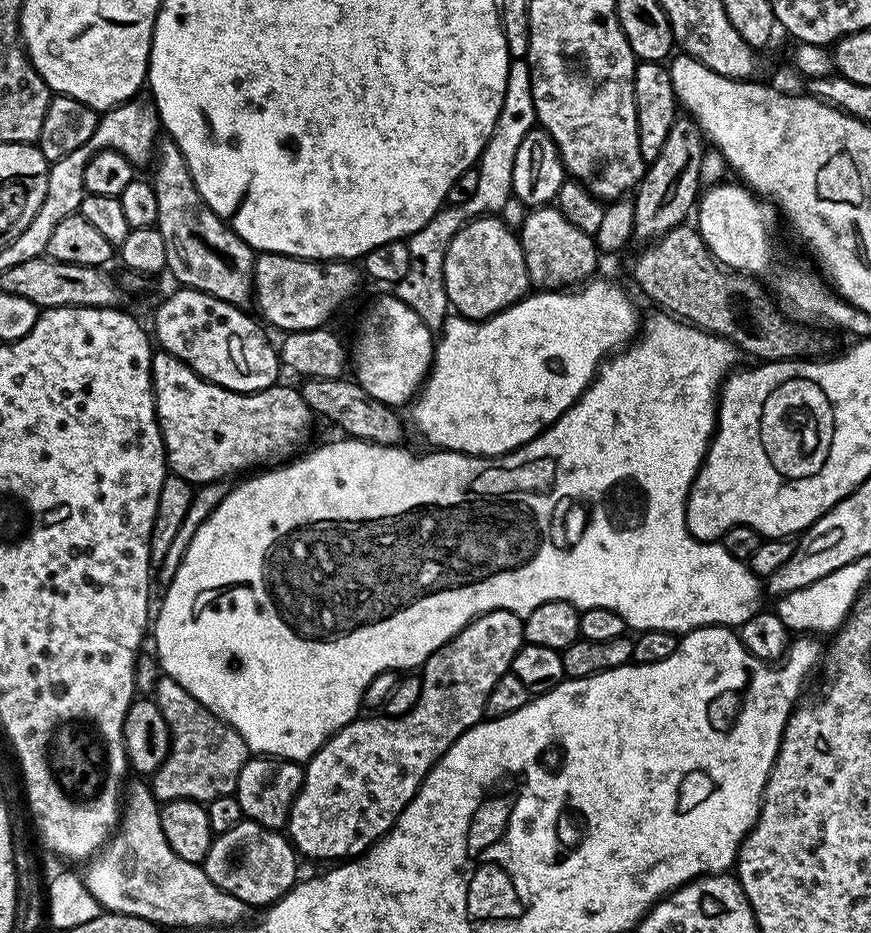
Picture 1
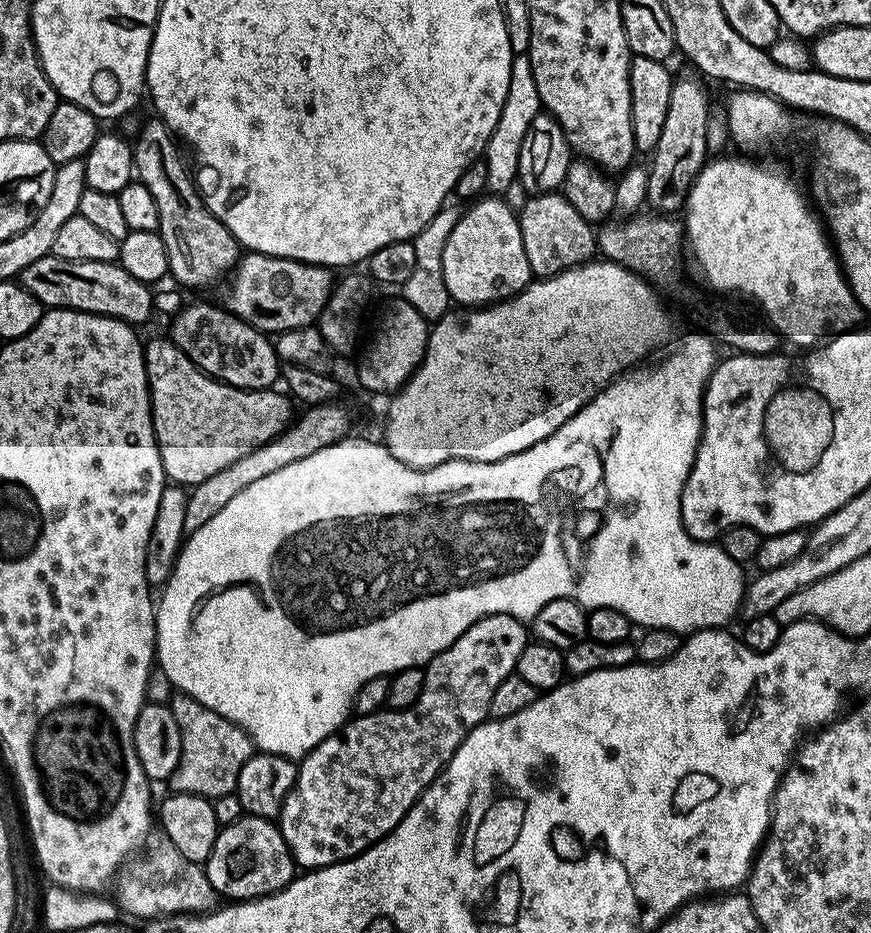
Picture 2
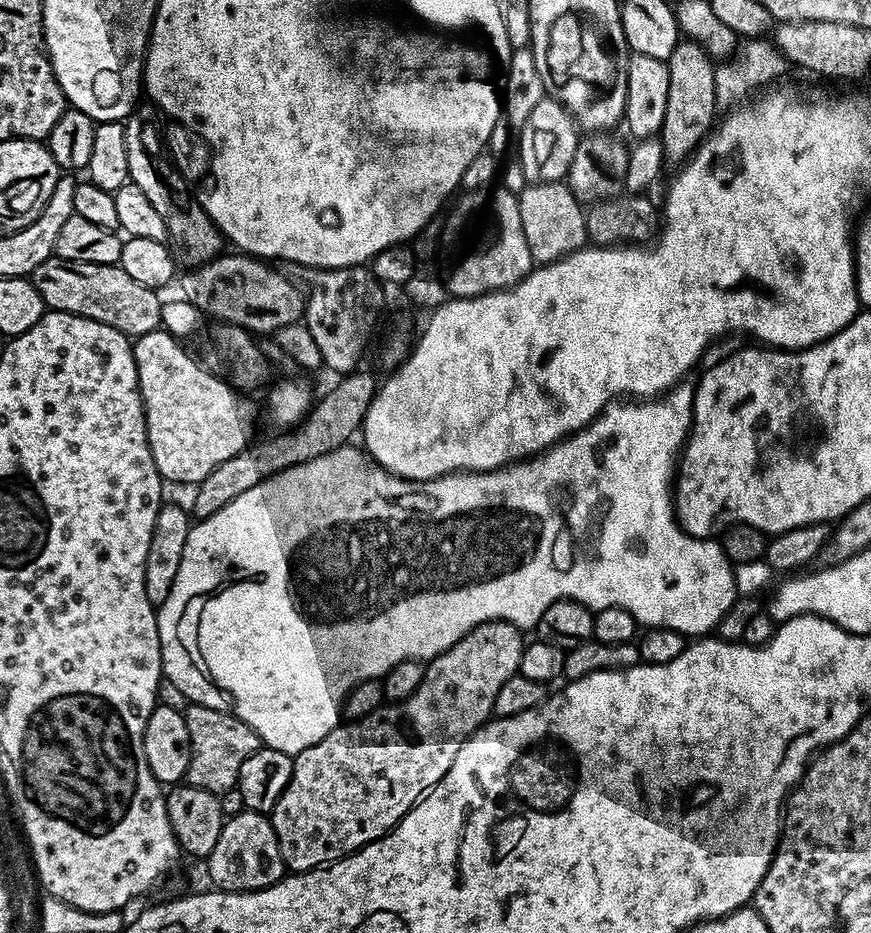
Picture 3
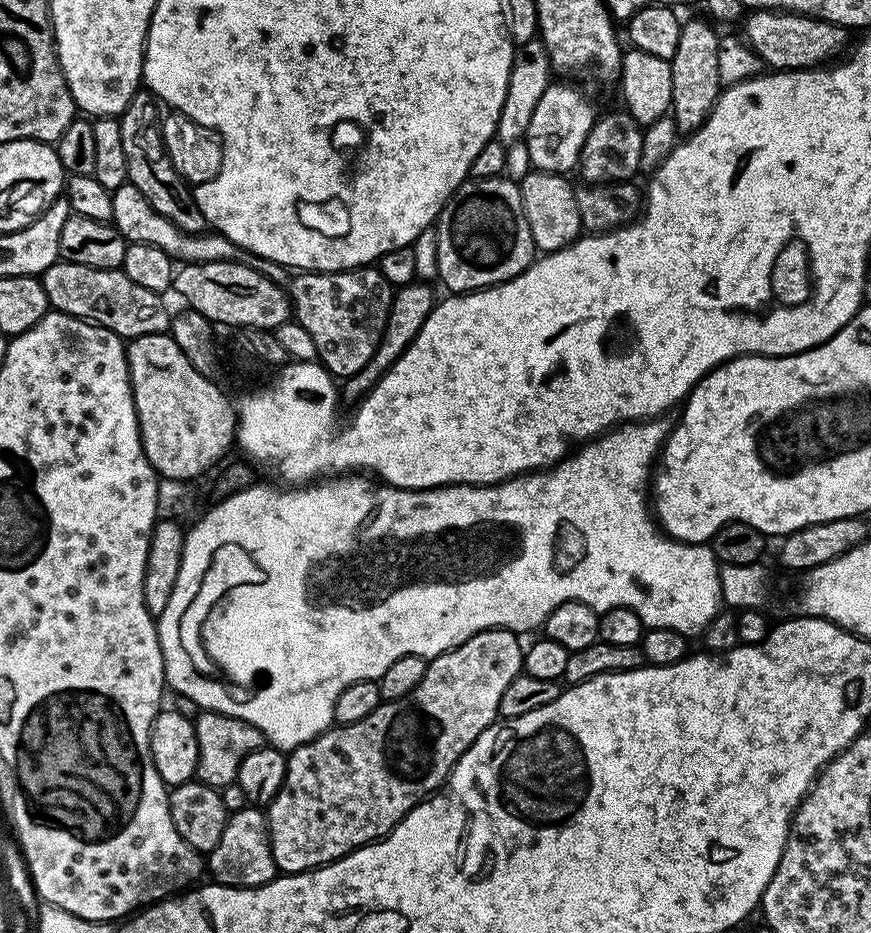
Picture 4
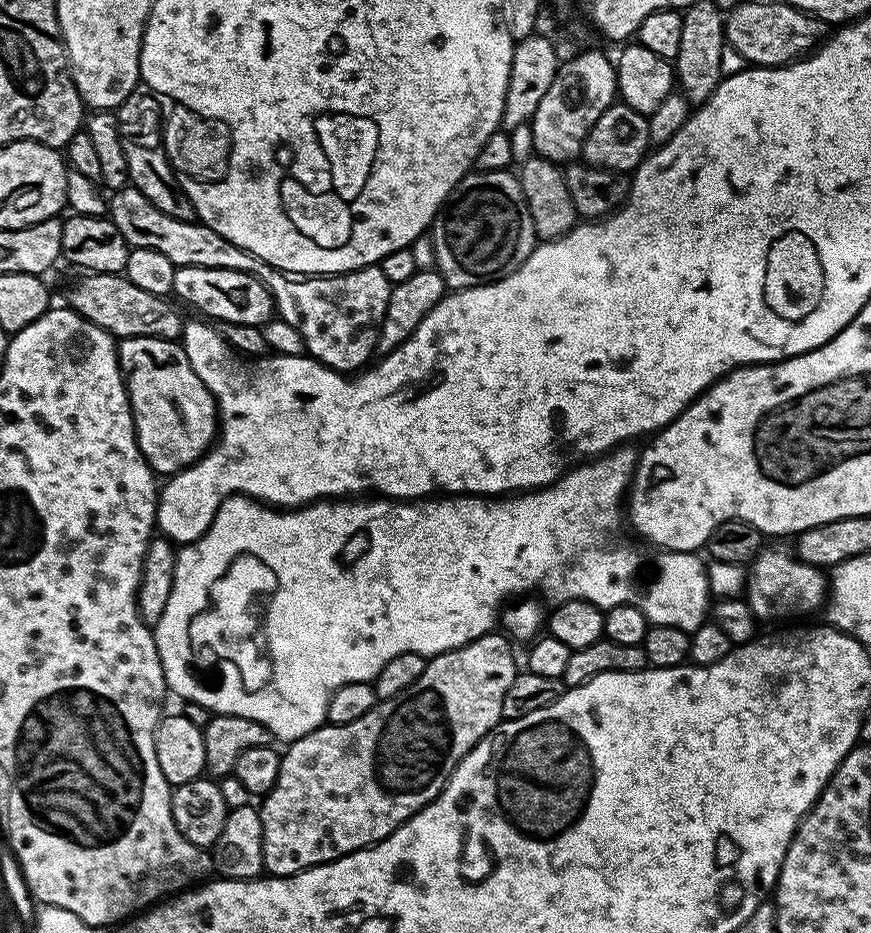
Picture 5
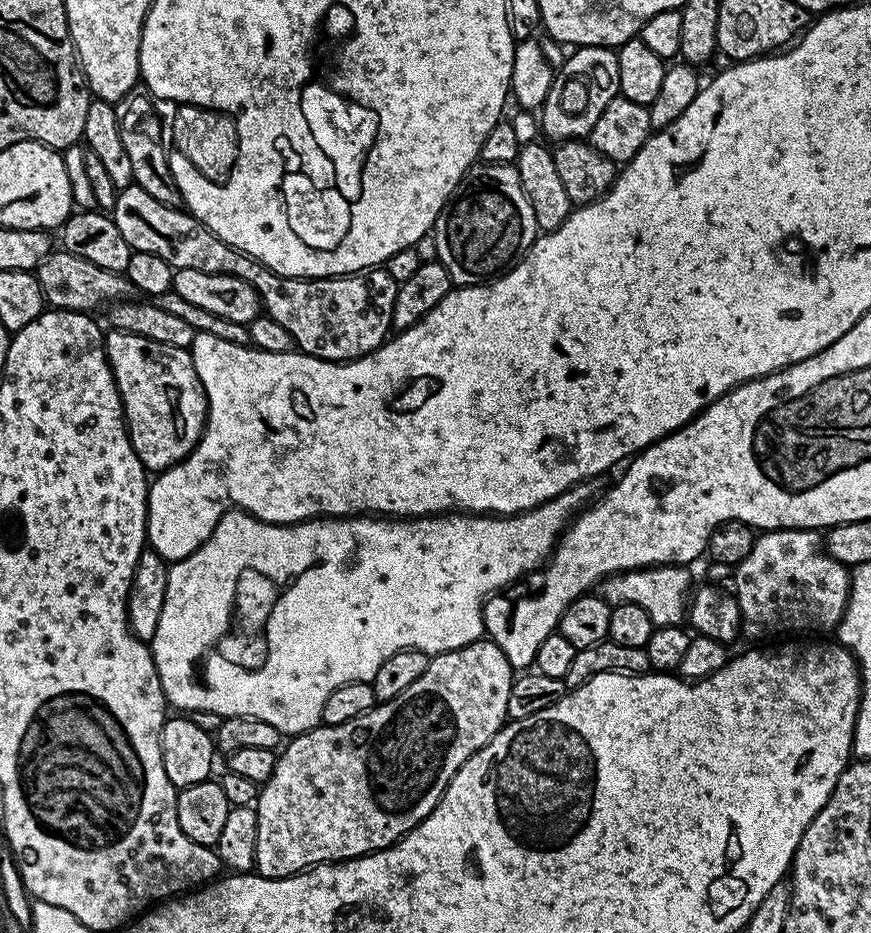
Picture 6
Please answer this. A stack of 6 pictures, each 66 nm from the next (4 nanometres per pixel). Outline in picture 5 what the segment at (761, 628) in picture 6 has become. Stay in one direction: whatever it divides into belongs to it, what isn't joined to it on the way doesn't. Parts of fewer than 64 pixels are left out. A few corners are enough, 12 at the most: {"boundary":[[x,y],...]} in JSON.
{"boundary":[[765,546],[746,568],[757,621],[825,607],[830,580],[795,551]]}

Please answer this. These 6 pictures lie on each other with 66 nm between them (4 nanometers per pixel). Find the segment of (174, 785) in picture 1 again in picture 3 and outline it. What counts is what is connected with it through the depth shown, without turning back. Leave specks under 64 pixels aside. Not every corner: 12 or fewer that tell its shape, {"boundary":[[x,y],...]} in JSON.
{"boundary":[[189,703],[187,783],[236,787],[262,746],[232,712]]}

